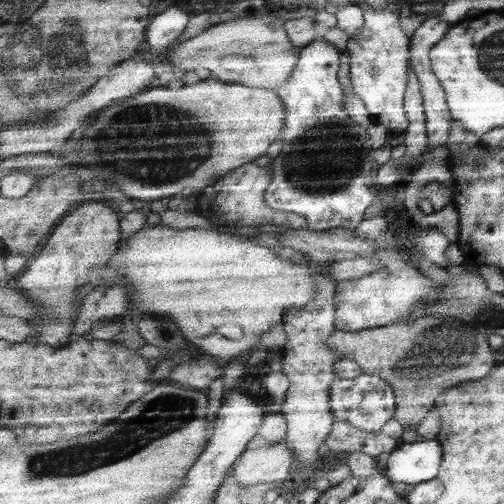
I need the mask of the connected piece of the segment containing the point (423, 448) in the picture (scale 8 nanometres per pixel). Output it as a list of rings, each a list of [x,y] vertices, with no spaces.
[[[415,440],[413,444],[401,444],[389,462],[387,462],[387,476],[393,482],[403,484],[425,484],[437,478],[441,470],[443,448],[437,440]]]

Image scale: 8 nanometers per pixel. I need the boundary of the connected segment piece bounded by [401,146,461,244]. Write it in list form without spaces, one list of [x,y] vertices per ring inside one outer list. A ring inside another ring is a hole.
[[[435,146],[435,148],[429,148],[427,152],[425,152],[425,160],[423,160],[423,164],[415,170],[415,172],[411,172],[411,182],[409,184],[405,184],[405,188],[401,190],[403,192],[403,204],[405,204],[405,208],[407,208],[407,214],[409,214],[409,218],[413,220],[413,224],[415,224],[415,228],[425,228],[427,224],[431,226],[431,228],[437,228],[437,230],[441,230],[441,234],[445,234],[447,236],[447,240],[451,242],[451,244],[459,244],[459,238],[461,238],[461,218],[459,218],[459,210],[457,210],[457,206],[453,204],[453,206],[447,206],[443,212],[435,212],[435,214],[431,214],[431,216],[423,216],[423,212],[419,210],[419,196],[421,196],[421,192],[425,190],[425,186],[427,184],[433,184],[433,182],[439,182],[439,184],[443,184],[445,188],[447,188],[447,192],[455,192],[455,178],[453,178],[453,174],[449,172],[449,166],[447,166],[447,160],[449,160],[449,148],[447,146]]]

